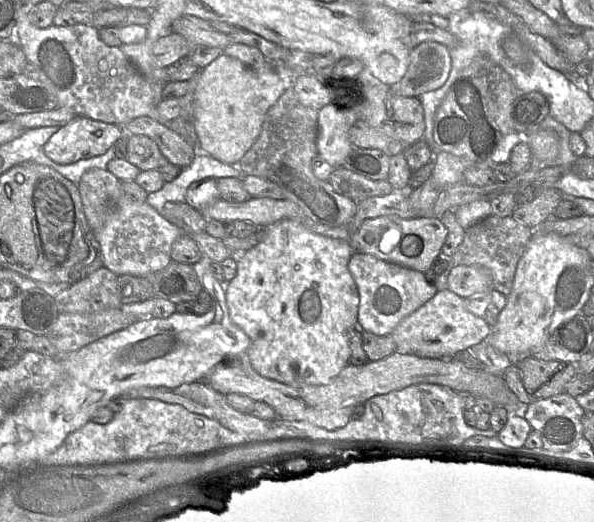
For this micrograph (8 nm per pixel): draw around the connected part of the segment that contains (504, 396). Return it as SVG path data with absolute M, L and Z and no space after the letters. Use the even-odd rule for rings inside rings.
M398 352L381 360L368 361L362 366L348 363L337 377L326 385L287 385L268 379L258 374L245 357L228 357L213 368L205 380L211 388L223 395L238 393L254 401L267 403L275 410L278 418L307 421L328 430L344 427L350 421L357 404L364 404L373 396L420 383L444 385L457 392L468 391L474 396L486 397L496 406L505 407L509 413L520 413L521 405L502 376L482 369L469 368L451 358L428 358Z

